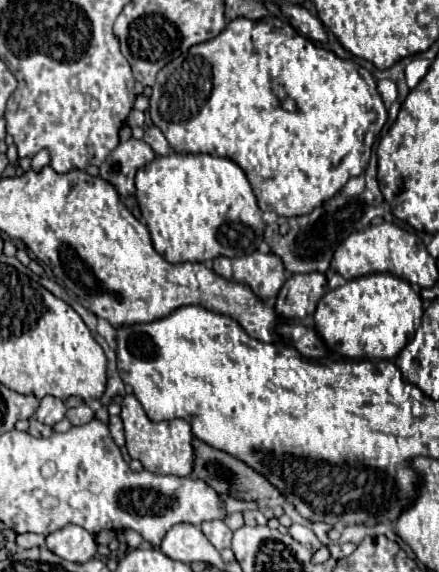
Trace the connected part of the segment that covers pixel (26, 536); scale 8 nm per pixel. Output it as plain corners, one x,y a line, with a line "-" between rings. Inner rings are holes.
22,533
16,537
16,543
18,547
22,549
30,549
30,547
42,547
44,545
44,535
38,535
38,533

